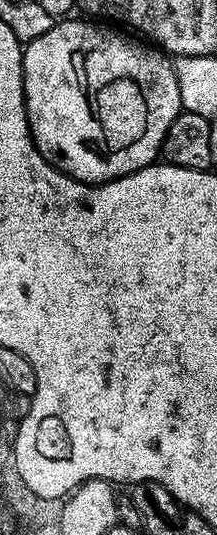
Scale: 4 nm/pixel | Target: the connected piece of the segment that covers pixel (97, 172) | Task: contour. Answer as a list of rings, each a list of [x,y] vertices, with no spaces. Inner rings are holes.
[[[59,20],[51,25],[49,32],[45,32],[45,36],[37,36],[37,40],[26,43],[23,52],[23,99],[25,100],[25,108],[27,109],[27,123],[31,129],[31,135],[35,141],[35,147],[38,148],[41,157],[46,160],[51,166],[56,166],[60,172],[69,175],[70,178],[75,178],[79,182],[90,182],[92,184],[98,184],[101,182],[111,182],[115,178],[120,178],[121,176],[129,176],[133,172],[137,172],[141,168],[152,165],[160,157],[163,141],[165,140],[165,132],[169,132],[169,124],[173,124],[173,120],[180,114],[183,110],[183,105],[181,104],[181,92],[177,88],[177,76],[175,75],[175,67],[173,65],[172,59],[168,57],[162,49],[152,48],[150,45],[147,46],[134,46],[131,42],[126,42],[121,35],[115,30],[110,30],[110,25],[107,24],[96,24],[91,20],[83,20],[87,22],[71,22],[72,20]]]

